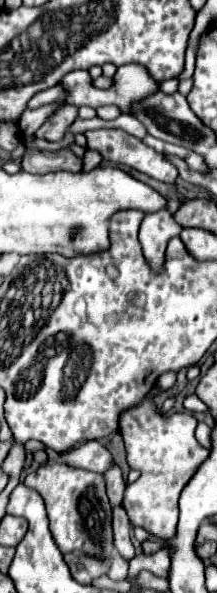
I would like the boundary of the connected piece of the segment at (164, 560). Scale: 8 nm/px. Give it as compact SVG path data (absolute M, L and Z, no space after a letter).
M159 549L159 551L153 553L153 555L141 553L139 557L131 559L131 563L129 563L129 577L135 577L135 575L137 575L139 571L143 571L143 569L155 573L157 577L169 575L169 551Z

